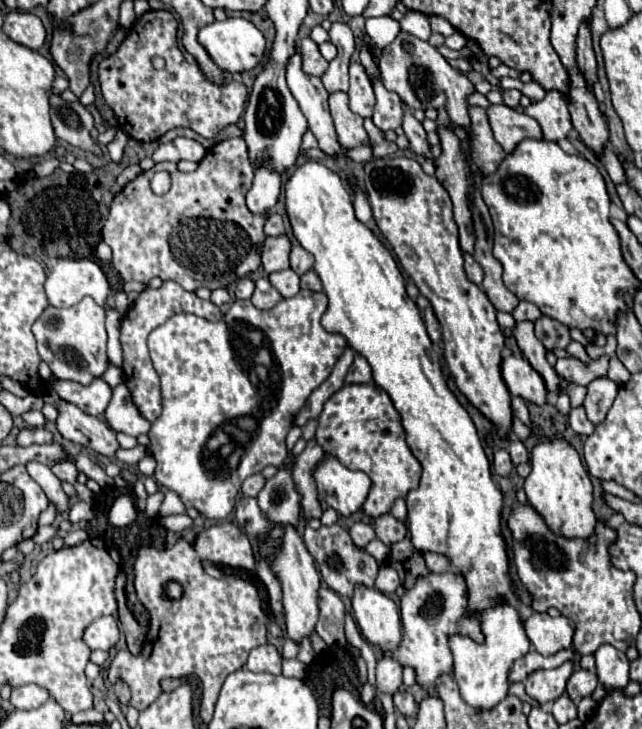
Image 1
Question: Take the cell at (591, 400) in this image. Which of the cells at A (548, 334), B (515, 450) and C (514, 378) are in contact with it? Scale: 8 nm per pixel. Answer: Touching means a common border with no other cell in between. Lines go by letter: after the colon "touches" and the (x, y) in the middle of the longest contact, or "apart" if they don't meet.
A: apart
B: apart
C: apart

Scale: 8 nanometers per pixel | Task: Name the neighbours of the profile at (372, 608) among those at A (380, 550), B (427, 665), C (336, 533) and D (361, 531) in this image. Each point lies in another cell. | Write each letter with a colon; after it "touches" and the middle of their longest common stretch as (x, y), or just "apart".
A: apart
B: touches (401, 630)
C: touches (360, 585)
D: apart

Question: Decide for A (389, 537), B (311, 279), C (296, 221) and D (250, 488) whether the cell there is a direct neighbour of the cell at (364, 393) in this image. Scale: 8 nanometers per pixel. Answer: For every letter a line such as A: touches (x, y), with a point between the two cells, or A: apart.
A: touches (380, 514)
B: apart
C: touches (405, 435)
D: apart

